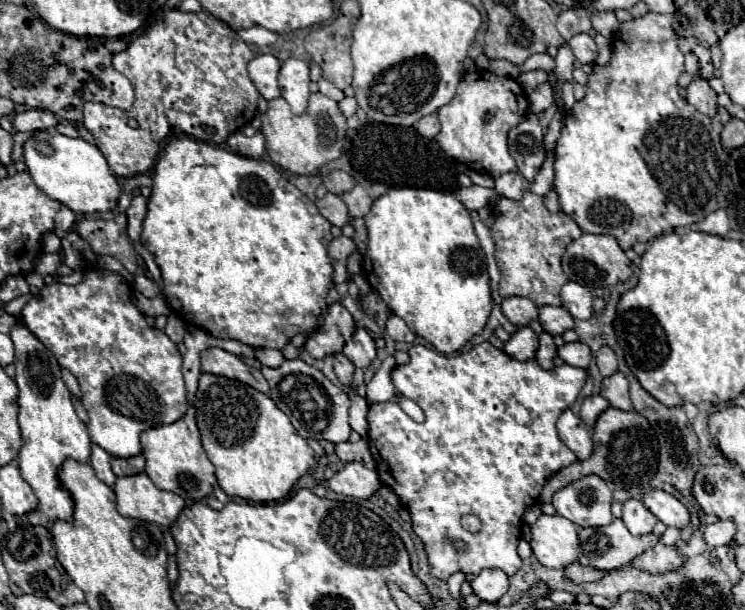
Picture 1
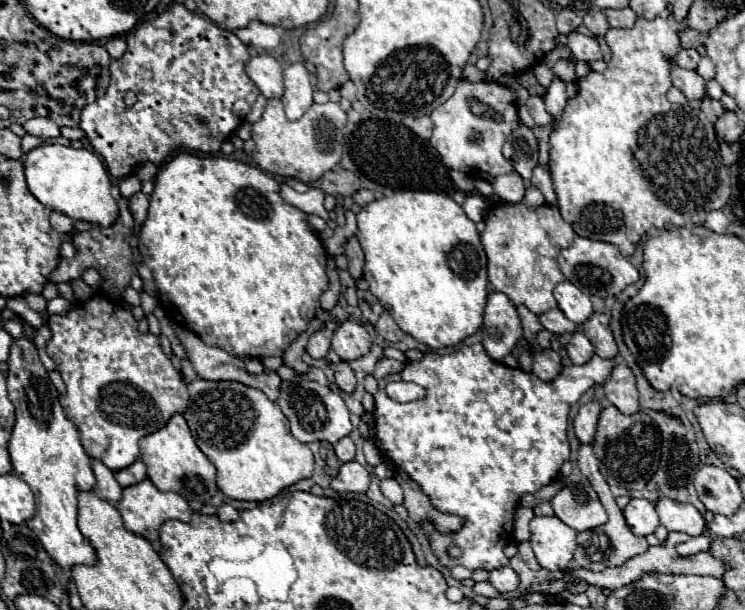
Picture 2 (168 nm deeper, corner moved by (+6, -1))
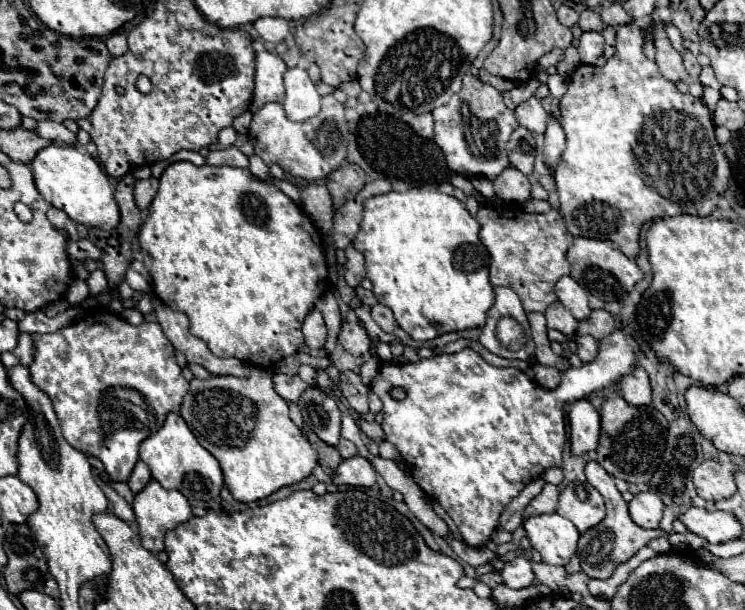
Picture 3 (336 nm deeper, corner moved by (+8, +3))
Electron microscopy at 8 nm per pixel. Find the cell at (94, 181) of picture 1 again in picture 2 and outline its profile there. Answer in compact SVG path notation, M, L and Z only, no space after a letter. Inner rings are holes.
M60 144L36 146L24 156L24 172L30 192L50 210L100 226L110 226L118 218L118 206L110 194L110 176L102 160L86 148Z

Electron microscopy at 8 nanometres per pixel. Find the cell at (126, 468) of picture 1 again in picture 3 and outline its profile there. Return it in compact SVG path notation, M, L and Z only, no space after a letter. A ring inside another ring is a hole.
M140 460L138 464L136 464L136 468L134 468L134 472L132 472L132 476L130 476L130 480L128 480L128 486L130 486L130 490L134 492L134 494L138 494L148 482L150 482L150 470L148 470L148 466Z

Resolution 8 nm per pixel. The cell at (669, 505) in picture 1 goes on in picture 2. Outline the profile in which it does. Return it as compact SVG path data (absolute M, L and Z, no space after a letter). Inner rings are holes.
M658 498L656 512L660 516L660 524L668 530L684 532L688 536L700 536L706 530L702 514L692 504L682 504L670 498Z

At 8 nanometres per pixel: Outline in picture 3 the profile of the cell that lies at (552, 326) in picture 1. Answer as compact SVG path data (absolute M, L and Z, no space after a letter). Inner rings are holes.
M554 302L552 306L548 306L544 316L548 320L548 328L556 328L556 330L564 332L566 336L574 336L576 334L578 320L560 302Z

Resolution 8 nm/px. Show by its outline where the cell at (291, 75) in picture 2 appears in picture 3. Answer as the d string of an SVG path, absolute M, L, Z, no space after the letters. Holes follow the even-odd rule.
M290 68L284 74L284 86L286 86L284 110L290 120L302 122L320 112L320 94L316 92L316 86L308 78L306 70Z

